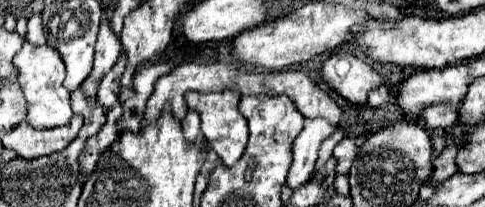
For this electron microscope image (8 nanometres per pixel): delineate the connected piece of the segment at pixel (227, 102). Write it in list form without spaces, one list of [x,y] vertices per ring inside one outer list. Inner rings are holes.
[[[232,90],[210,92],[210,94],[202,94],[202,92],[186,94],[188,108],[196,110],[200,114],[202,134],[206,136],[210,148],[216,150],[216,154],[222,158],[224,166],[234,166],[240,160],[240,156],[244,154],[244,148],[248,142],[248,124],[246,124],[246,118],[238,110],[238,102],[240,102],[240,94],[232,92]]]

